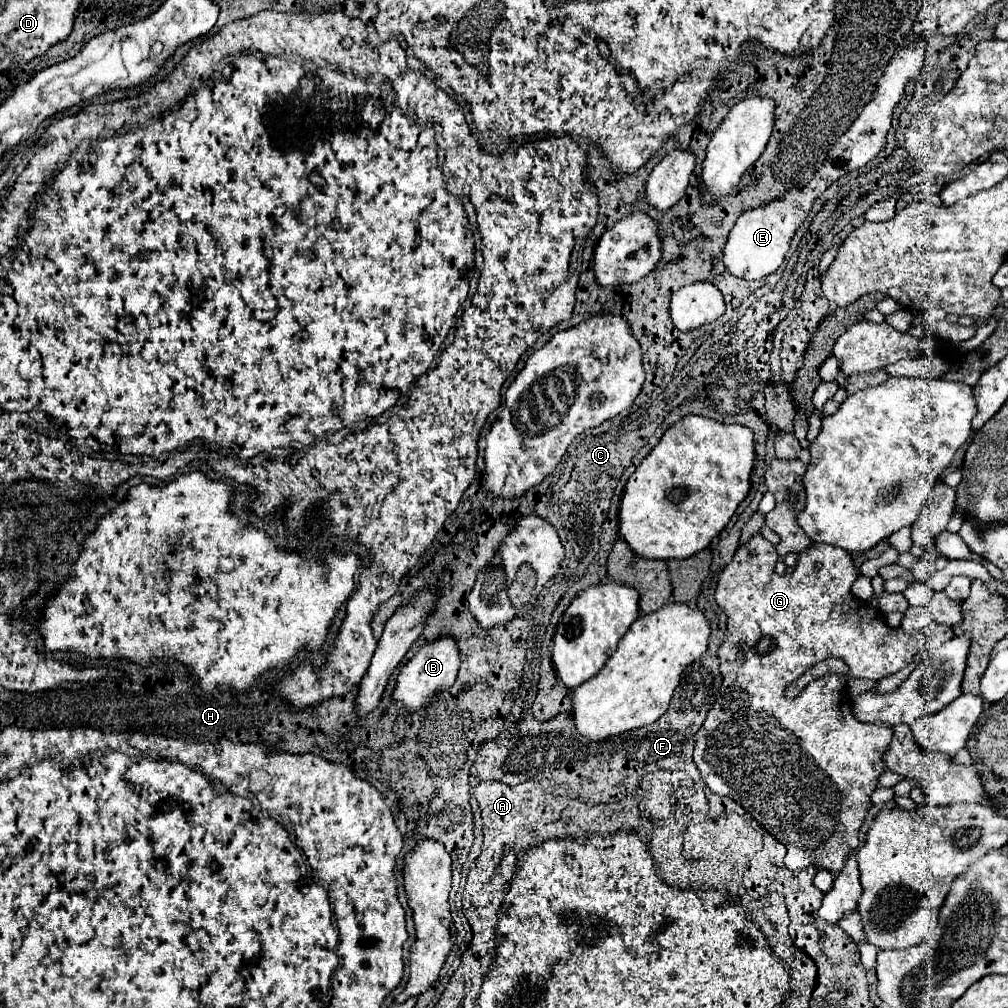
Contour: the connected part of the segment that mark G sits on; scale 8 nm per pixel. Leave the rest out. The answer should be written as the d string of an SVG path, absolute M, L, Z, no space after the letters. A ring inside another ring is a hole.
M755 534L737 548L733 560L719 574L715 602L727 616L727 634L719 646L723 684L697 732L693 762L713 794L729 794L771 836L785 844L785 866L789 870L815 866L837 874L847 854L859 846L857 834L871 808L877 778L885 770L883 754L889 750L893 734L889 724L865 724L853 716L847 680L881 680L899 672L927 646L927 638L921 632L891 628L877 608L853 598L851 586L857 580L853 558L845 550L837 550L837 546L811 544L809 550L799 552L799 560L789 576L777 576L775 564L775 546L761 534ZM825 658L843 660L847 672L825 674L809 682L797 698L785 698L785 688Z

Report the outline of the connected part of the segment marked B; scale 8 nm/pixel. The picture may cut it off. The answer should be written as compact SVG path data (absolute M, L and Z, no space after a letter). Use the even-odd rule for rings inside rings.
M439 636L439 638L435 638L435 642L423 644L415 652L415 656L401 668L393 700L401 702L407 710L421 708L427 702L427 698L431 698L439 688L453 686L459 664L461 664L461 654L459 654L459 648L457 648L453 636Z

